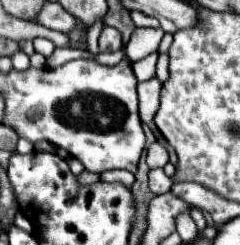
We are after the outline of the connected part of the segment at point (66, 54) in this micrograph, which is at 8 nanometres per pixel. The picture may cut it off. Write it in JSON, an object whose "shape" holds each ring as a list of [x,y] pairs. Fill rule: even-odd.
{"shape":[[[67,47],[65,49],[55,49],[55,53],[47,59],[45,67],[53,69],[53,67],[59,67],[59,65],[71,61],[71,59],[79,59],[79,57],[91,57],[91,53],[89,51],[81,51],[81,49],[67,49]]]}

